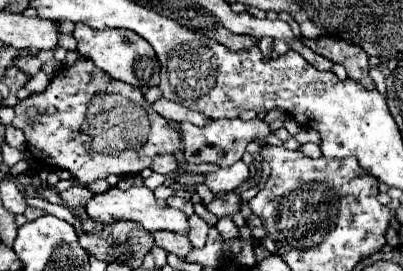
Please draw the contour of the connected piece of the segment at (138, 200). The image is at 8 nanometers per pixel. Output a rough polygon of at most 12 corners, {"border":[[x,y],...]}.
{"border":[[147,186],[93,194],[85,212],[111,224],[131,220],[149,232],[189,232],[181,210]]}

